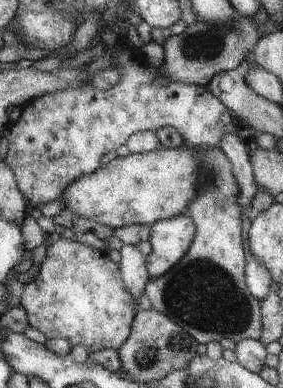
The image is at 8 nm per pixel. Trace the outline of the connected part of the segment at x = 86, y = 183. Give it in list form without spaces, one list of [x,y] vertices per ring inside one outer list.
[[[183,148],[119,155],[90,175],[76,179],[60,197],[75,218],[89,218],[116,229],[125,225],[152,225],[185,212],[197,199],[197,159]]]

